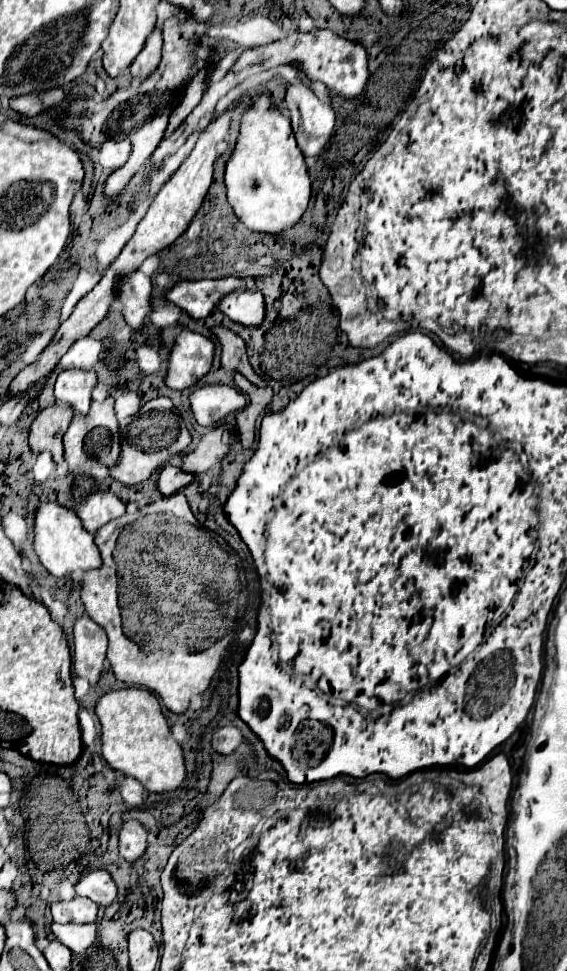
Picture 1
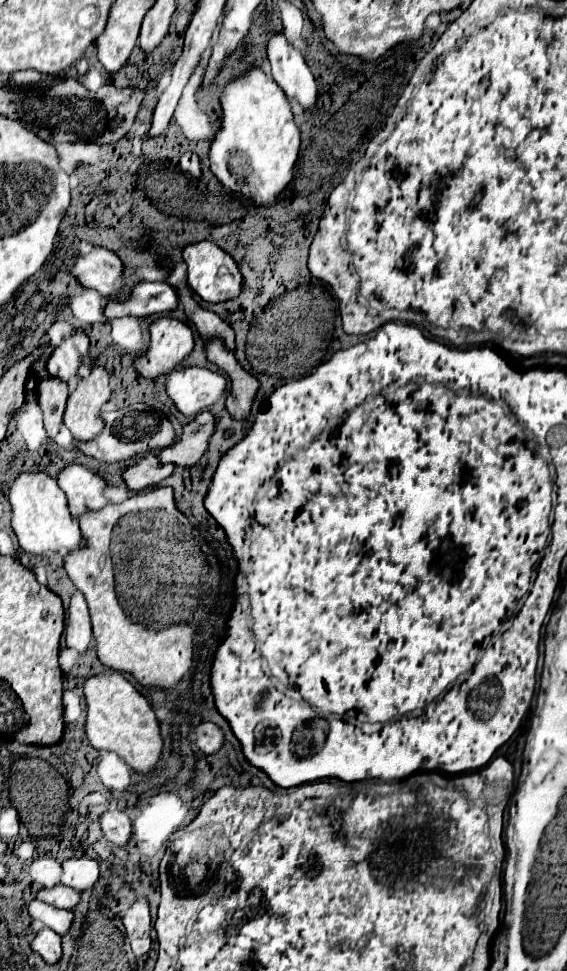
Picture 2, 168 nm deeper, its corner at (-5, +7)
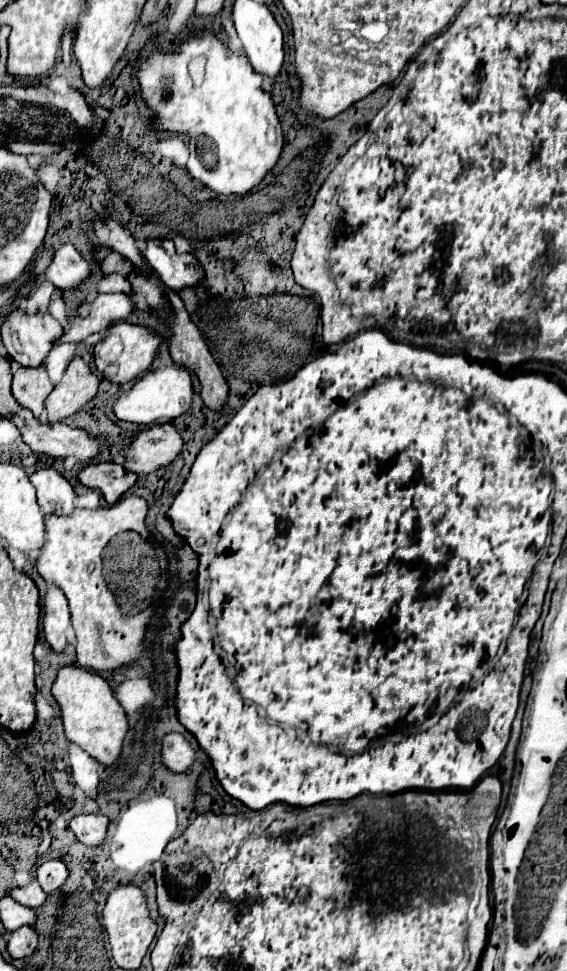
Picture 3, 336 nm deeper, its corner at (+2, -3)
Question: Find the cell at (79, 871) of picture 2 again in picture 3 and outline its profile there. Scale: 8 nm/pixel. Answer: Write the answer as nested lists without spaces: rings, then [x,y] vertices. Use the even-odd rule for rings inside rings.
[[[55,859],[55,861],[45,861],[37,865],[37,881],[45,893],[59,891],[65,879],[67,879],[67,867],[63,861]]]

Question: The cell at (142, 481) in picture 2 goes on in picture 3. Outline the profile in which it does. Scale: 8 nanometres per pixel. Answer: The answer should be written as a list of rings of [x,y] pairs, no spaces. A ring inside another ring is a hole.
[[[91,463],[77,473],[77,479],[85,487],[101,491],[103,499],[113,503],[131,489],[131,485],[137,481],[137,475],[125,471],[117,463]]]

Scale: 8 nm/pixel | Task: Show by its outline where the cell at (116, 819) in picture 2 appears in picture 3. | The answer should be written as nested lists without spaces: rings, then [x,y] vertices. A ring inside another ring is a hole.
[[[75,815],[69,821],[69,829],[75,833],[77,841],[89,847],[97,847],[103,843],[107,825],[109,819],[105,815]]]

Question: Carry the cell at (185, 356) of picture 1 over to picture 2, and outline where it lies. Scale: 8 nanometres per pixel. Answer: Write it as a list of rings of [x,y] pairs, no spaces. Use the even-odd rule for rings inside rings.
[[[164,317],[150,325],[150,345],[134,367],[148,379],[166,377],[182,367],[184,359],[194,351],[194,333],[190,325]]]

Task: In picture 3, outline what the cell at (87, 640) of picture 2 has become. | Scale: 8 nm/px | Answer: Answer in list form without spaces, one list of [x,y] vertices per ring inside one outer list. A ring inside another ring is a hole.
[[[51,585],[45,591],[45,599],[41,605],[41,627],[43,627],[43,635],[45,641],[55,649],[61,651],[67,645],[67,627],[71,625],[69,621],[69,607],[65,601],[65,595],[59,587]]]

